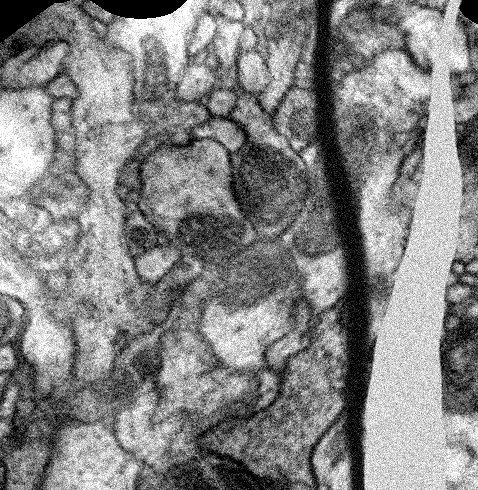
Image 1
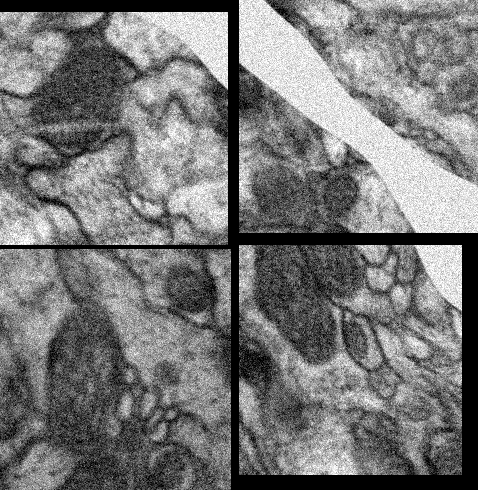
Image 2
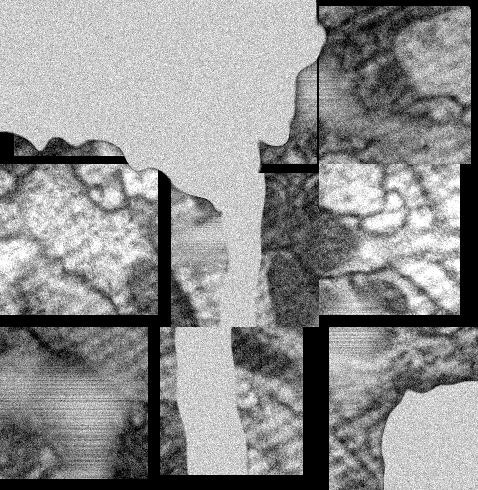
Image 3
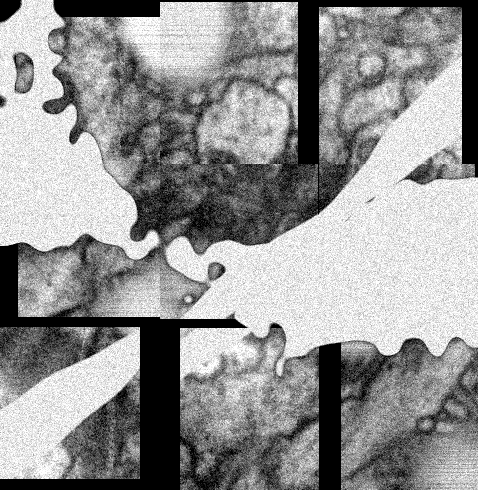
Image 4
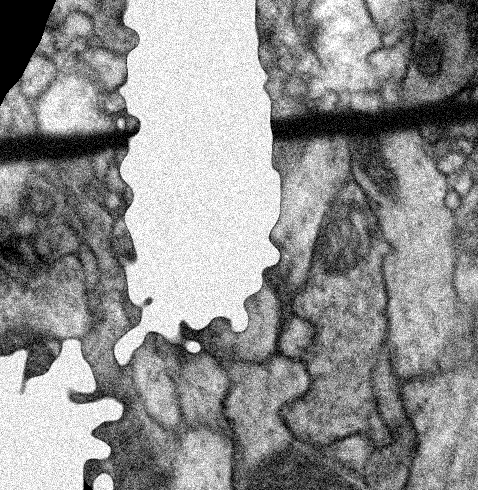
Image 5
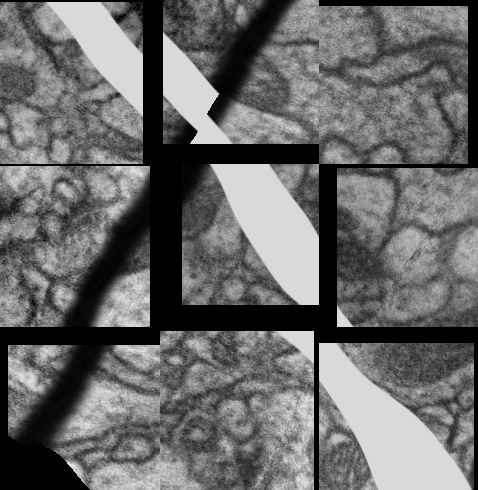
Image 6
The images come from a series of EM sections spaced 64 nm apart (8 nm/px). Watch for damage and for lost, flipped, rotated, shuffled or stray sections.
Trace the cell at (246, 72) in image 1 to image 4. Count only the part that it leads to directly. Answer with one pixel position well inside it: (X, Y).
(370, 66)

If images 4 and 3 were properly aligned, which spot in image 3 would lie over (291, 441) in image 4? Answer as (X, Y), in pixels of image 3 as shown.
(60, 273)

